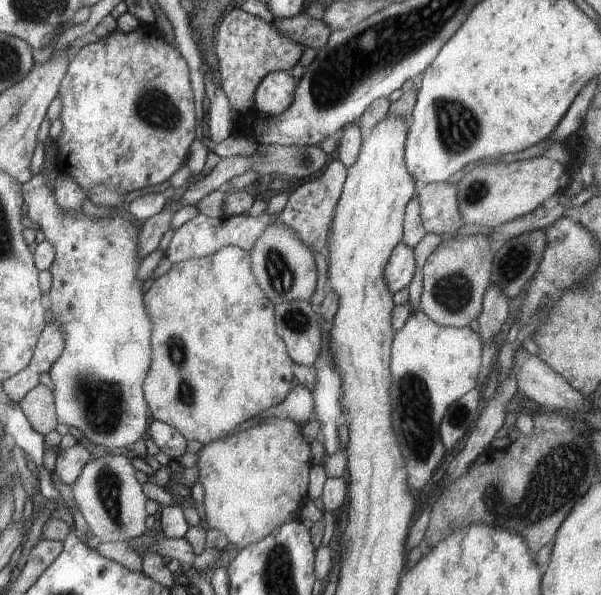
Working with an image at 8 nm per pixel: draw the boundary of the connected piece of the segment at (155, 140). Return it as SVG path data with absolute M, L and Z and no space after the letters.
M140 24L136 30L123 33L120 29L114 29L109 35L98 40L81 45L75 58L69 62L66 74L59 84L62 110L60 119L63 122L62 136L56 139L59 148L58 166L61 173L72 177L86 192L90 187L103 184L115 188L119 193L128 193L132 190L140 190L146 186L160 184L169 178L183 166L189 157L190 145L196 138L197 112L195 96L190 78L190 69L187 60L174 44L166 42L164 33L156 24Z

